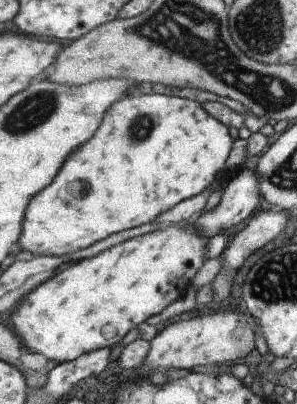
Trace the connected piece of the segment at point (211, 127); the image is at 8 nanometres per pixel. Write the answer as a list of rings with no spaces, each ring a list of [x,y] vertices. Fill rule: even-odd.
[[[129,95],[123,99],[119,99],[117,103],[105,115],[99,131],[93,135],[93,139],[89,139],[83,147],[79,147],[77,151],[73,151],[69,155],[69,159],[63,165],[63,171],[59,171],[57,177],[53,180],[53,183],[38,193],[31,201],[29,209],[25,214],[25,221],[23,221],[23,229],[21,239],[17,245],[23,250],[33,253],[35,256],[43,255],[59,255],[59,257],[65,257],[65,255],[73,255],[81,249],[87,249],[95,243],[113,235],[115,233],[130,230],[142,226],[143,224],[151,223],[155,221],[159,215],[167,213],[169,209],[173,209],[176,205],[179,205],[182,201],[191,199],[201,192],[204,192],[210,185],[213,185],[217,175],[221,171],[226,171],[225,161],[229,159],[229,153],[233,149],[233,137],[229,133],[229,126],[221,123],[217,117],[207,113],[202,103],[197,101],[191,101],[191,99],[181,97],[167,97],[167,95]]]

